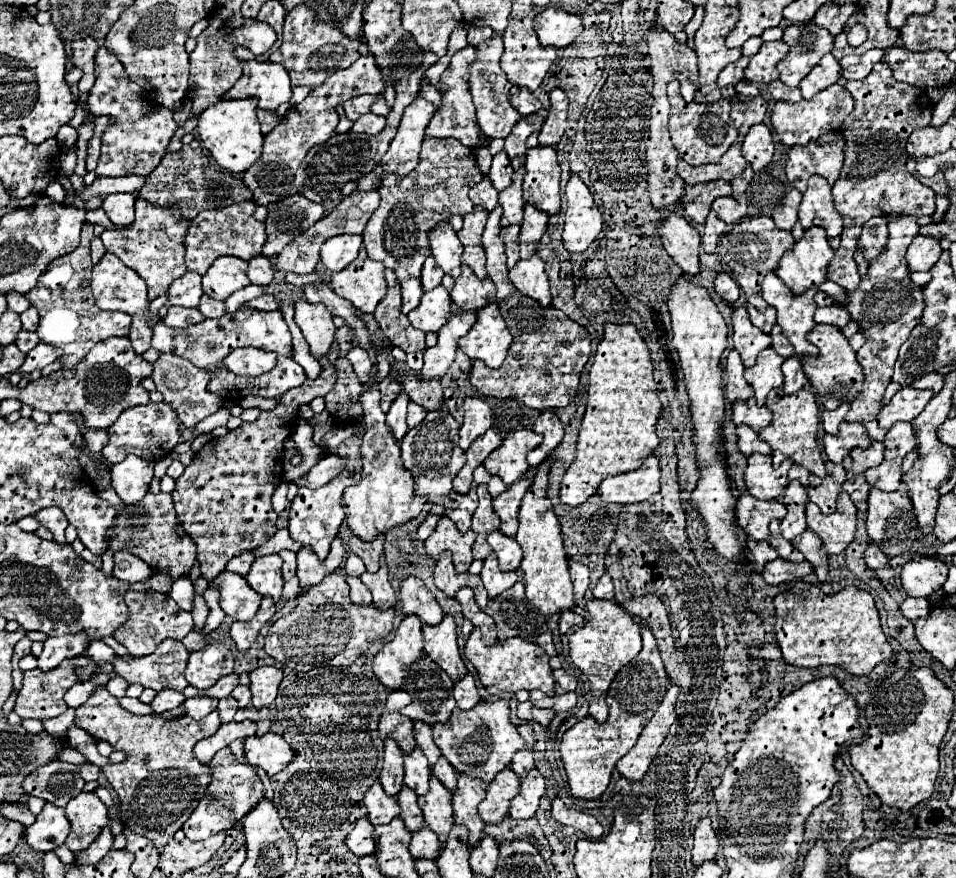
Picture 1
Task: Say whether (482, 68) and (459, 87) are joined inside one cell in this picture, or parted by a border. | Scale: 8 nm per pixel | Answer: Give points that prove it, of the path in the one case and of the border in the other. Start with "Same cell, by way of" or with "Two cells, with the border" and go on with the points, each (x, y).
Two cells, with the border (477, 48), (478, 57), (469, 69), (469, 87), (472, 93), (474, 108), (476, 109), (477, 123), (481, 126), (482, 132), (489, 140)

